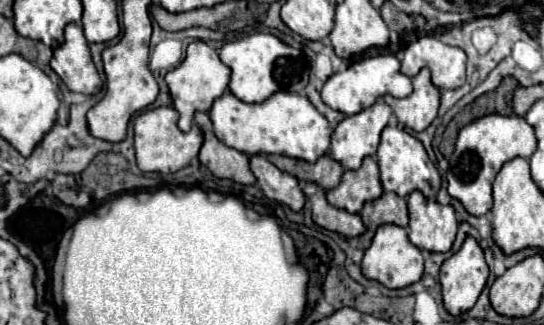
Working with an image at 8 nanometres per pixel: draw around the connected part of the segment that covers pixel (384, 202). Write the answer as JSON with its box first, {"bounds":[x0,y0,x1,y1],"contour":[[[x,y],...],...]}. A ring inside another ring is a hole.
{"bounds":[357,193,407,249],"contour":[[[383,193],[379,199],[369,201],[361,209],[361,219],[367,227],[367,231],[357,239],[359,249],[367,249],[371,245],[371,239],[381,225],[399,225],[407,227],[407,201],[395,193]]]}

